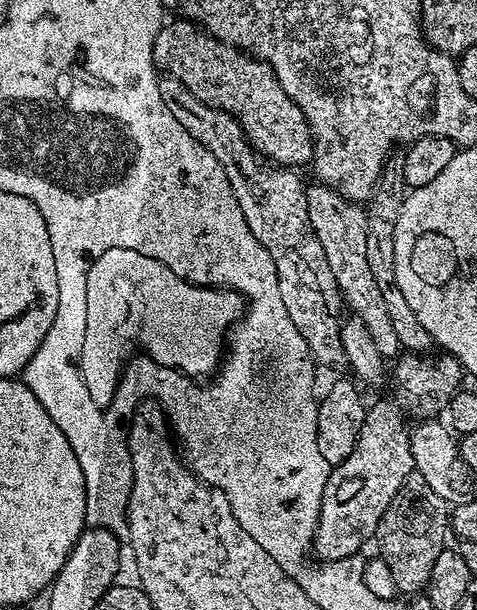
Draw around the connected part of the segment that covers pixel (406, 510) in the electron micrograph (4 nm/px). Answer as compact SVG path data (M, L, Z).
M408 476L403 486L399 486L395 498L391 498L391 506L387 506L383 518L379 518L375 537L381 560L399 591L417 594L424 589L431 578L431 569L435 567L435 558L446 551L445 532L447 536L450 524L451 512L443 498L439 498L421 476Z

